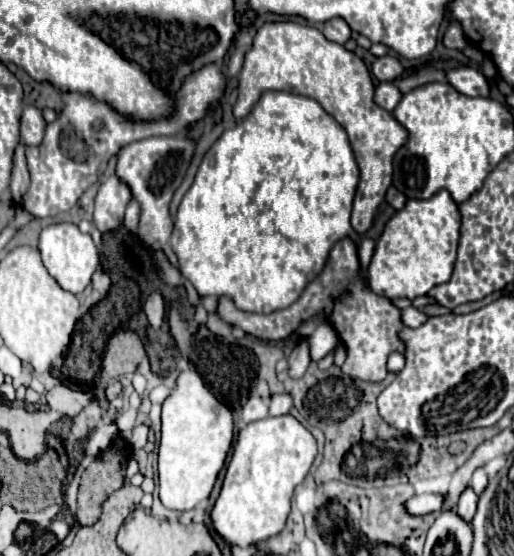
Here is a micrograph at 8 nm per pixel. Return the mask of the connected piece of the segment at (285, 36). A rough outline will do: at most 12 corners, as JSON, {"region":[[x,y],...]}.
{"region":[[264,22],[234,116],[264,90],[310,96],[360,168],[352,228],[370,228],[404,126],[372,102],[354,52],[318,28]]}

